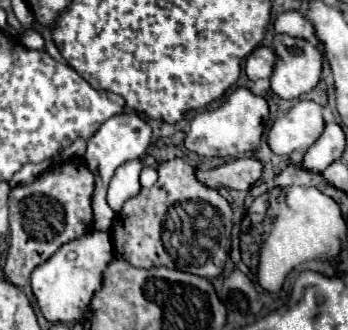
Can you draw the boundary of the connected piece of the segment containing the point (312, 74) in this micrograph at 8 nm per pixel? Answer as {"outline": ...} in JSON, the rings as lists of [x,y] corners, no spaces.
{"outline":[[[274,35],[272,49],[278,61],[270,83],[280,99],[296,99],[318,85],[322,73],[322,53],[318,47],[290,35]]]}

